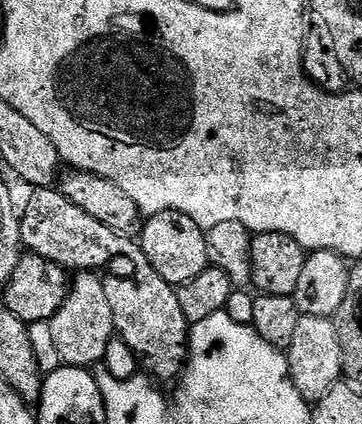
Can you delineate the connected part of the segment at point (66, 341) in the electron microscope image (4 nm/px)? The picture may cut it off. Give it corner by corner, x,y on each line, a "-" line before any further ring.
92,271
77,272
71,278
62,307
50,322
50,335
54,335
54,347
61,362
79,369
99,366
115,332
114,315
110,315
110,303
106,299
103,280

